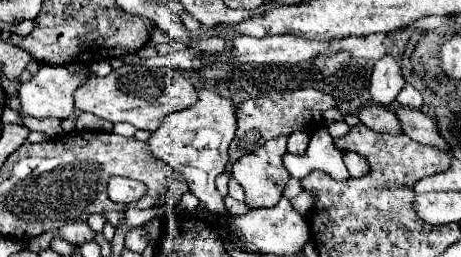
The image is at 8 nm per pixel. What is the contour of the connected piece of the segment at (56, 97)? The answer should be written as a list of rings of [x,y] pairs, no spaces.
[[[43,65],[39,69],[39,73],[29,81],[29,83],[21,83],[19,87],[19,99],[21,99],[21,109],[25,115],[33,115],[39,119],[45,117],[55,117],[55,119],[67,119],[69,115],[73,115],[75,105],[73,105],[73,91],[77,91],[77,87],[81,87],[81,83],[85,83],[85,79],[89,79],[93,73],[89,69],[89,65],[83,65],[81,71],[77,73],[69,73],[67,67],[51,67],[51,65]]]

